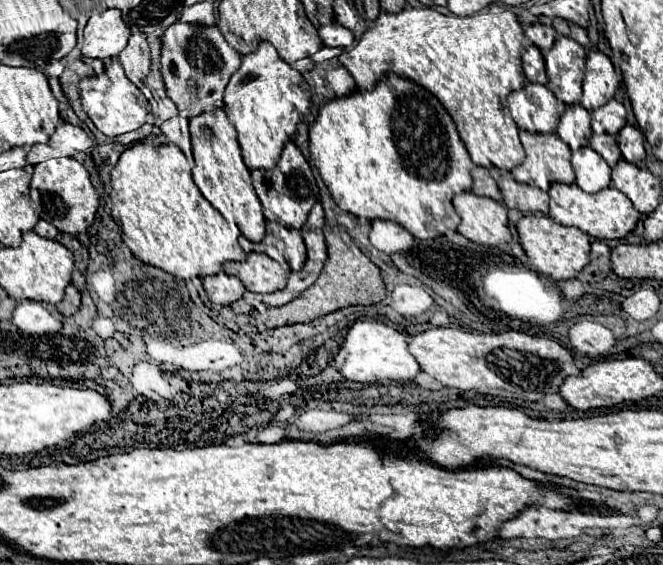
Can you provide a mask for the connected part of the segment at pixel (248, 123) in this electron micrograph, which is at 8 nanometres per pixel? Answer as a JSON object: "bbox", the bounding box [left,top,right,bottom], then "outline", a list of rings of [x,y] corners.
{"bbox":[224,41,310,171],"outline":[[[262,41],[260,47],[242,55],[240,69],[230,77],[224,89],[224,111],[238,133],[244,163],[250,171],[274,169],[284,143],[296,133],[296,127],[310,107],[310,87],[304,77],[280,59],[276,47]]]}

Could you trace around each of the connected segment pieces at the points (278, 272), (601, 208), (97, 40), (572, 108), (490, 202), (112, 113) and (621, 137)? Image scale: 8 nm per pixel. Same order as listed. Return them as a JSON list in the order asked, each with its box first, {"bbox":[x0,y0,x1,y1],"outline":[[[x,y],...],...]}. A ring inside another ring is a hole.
[{"bbox":[224,253,288,293],"outline":[[[248,253],[240,263],[224,263],[224,273],[238,277],[254,293],[280,291],[288,279],[288,269],[264,253]]]},{"bbox":[548,183,640,239],"outline":[[[552,183],[548,195],[550,195],[548,215],[552,221],[566,227],[578,227],[596,239],[624,239],[630,231],[634,231],[636,221],[640,217],[632,201],[616,187],[606,187],[606,189],[600,189],[598,193],[586,193],[576,183],[572,185]]]},{"bbox":[82,9,130,59],"outline":[[[106,9],[88,19],[84,29],[84,47],[82,55],[92,59],[108,59],[118,57],[118,53],[126,47],[130,37],[130,29],[122,21],[118,9]]]},{"bbox":[558,105,592,151],"outline":[[[568,105],[558,123],[558,137],[570,145],[572,151],[590,143],[592,129],[590,129],[590,113],[582,105]]]},{"bbox":[452,191,510,245],"outline":[[[472,191],[452,199],[454,211],[460,215],[458,233],[480,245],[500,245],[510,241],[506,207],[490,197],[478,197]]]},{"bbox":[80,59,150,137],"outline":[[[116,59],[108,61],[102,77],[86,77],[80,81],[80,99],[86,115],[106,137],[116,137],[142,127],[146,123],[146,115],[150,113],[150,105],[146,97],[126,77],[122,65]]]},{"bbox":[618,125,646,163],"outline":[[[626,125],[618,133],[618,143],[620,143],[622,157],[626,161],[630,161],[630,163],[644,161],[644,157],[646,157],[646,151],[644,151],[644,135],[636,127]]]}]

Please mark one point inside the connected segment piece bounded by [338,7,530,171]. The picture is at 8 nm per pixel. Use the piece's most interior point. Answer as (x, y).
(469, 64)

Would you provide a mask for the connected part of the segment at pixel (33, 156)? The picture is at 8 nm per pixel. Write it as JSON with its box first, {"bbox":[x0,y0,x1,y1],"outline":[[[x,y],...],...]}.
{"bbox":[26,123,94,165],"outline":[[[62,123],[46,145],[32,145],[32,149],[26,155],[26,161],[30,165],[36,165],[50,157],[74,157],[78,153],[88,151],[92,145],[94,139],[82,127]]]}

